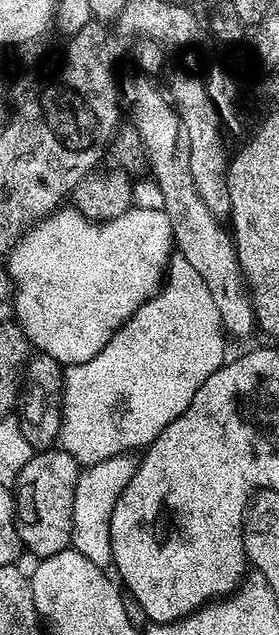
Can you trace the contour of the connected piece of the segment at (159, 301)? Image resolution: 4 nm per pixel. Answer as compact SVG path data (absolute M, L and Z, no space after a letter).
M172 254L163 286L116 329L105 349L101 349L97 357L84 363L72 363L64 370L63 424L58 446L84 468L124 453L146 449L173 420L189 409L189 401L193 401L197 389L201 389L207 378L223 366L228 358L226 342L221 313L217 313L209 285L201 281L201 273L197 273L183 255Z

